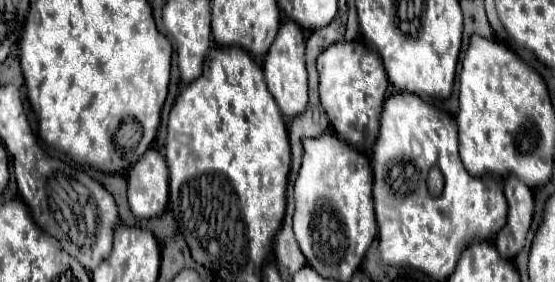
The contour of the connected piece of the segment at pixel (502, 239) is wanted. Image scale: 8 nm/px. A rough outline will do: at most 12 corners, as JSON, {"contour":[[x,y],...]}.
{"contour":[[516,175],[502,181],[508,223],[494,245],[514,259],[530,229],[534,195]]}

